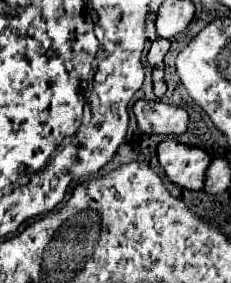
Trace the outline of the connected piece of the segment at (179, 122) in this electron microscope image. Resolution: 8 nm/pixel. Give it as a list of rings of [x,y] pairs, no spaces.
[[[138,100],[132,106],[132,112],[136,116],[140,132],[148,136],[152,134],[178,136],[178,134],[184,134],[188,126],[188,114],[182,108],[172,104],[156,102],[156,110],[154,110],[146,100]]]

